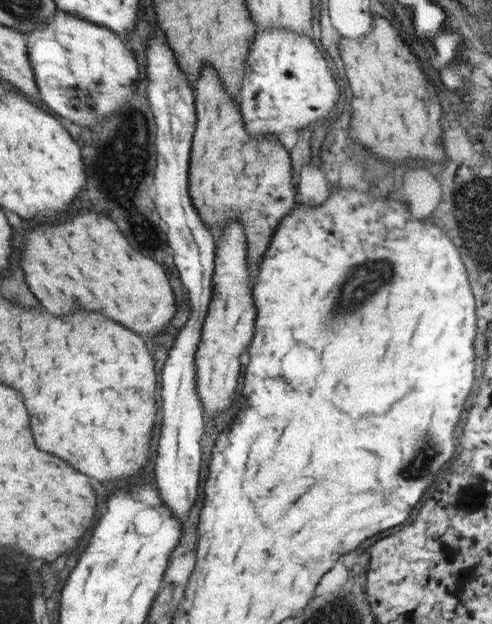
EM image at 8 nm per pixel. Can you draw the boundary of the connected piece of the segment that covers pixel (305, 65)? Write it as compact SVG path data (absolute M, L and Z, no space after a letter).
M258 28L255 36L254 58L250 58L250 74L246 74L246 94L239 96L239 106L245 129L252 138L280 136L284 132L312 127L328 120L340 98L340 90L332 80L332 70L328 62L312 44L308 34L296 34L283 28Z

